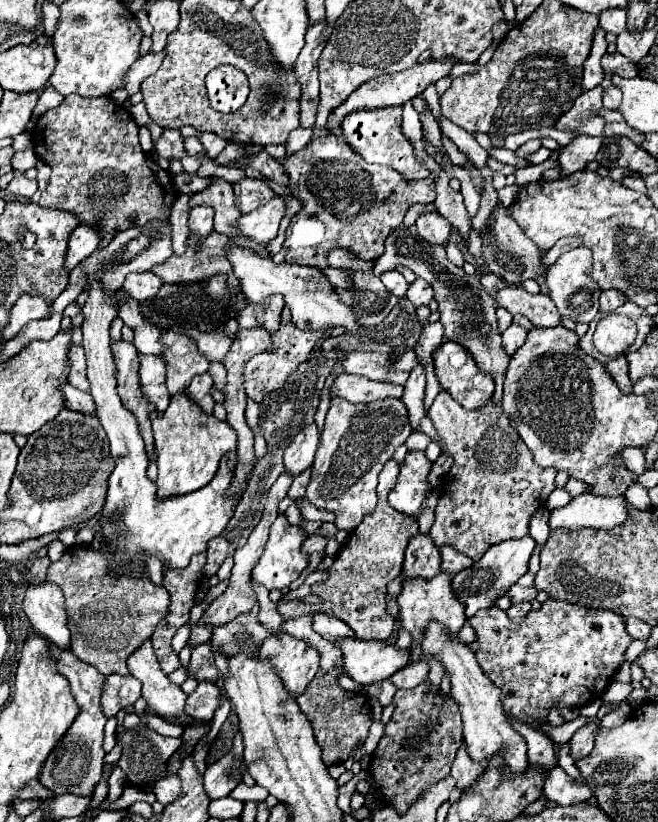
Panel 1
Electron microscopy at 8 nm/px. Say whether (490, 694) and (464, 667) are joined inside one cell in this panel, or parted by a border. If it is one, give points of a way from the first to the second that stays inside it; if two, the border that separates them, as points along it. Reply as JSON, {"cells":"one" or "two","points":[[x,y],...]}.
{"cells":"one","points":[[471,689]]}

